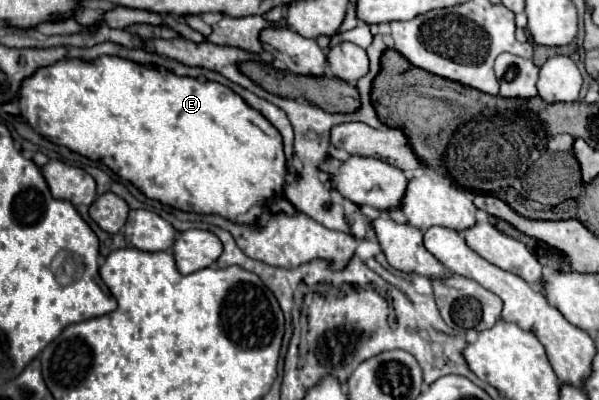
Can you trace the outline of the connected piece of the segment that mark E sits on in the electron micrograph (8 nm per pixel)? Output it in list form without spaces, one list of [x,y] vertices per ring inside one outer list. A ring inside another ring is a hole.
[[[101,57],[93,63],[69,59],[41,67],[25,79],[19,107],[33,131],[87,159],[103,161],[149,199],[181,211],[221,215],[231,223],[253,225],[267,211],[267,201],[285,189],[287,163],[281,133],[221,83],[161,73],[157,67],[137,65],[121,57]]]

